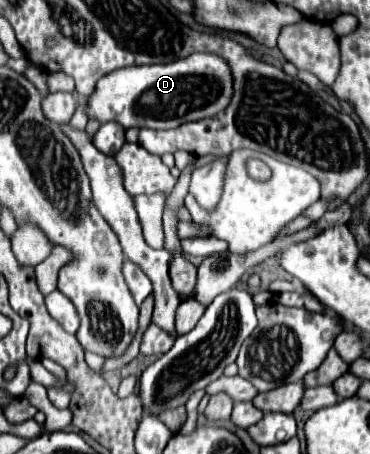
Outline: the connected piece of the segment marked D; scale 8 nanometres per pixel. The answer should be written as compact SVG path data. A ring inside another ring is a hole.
M192 54L188 58L176 60L172 64L154 64L154 66L128 66L112 70L110 74L102 76L94 92L86 98L86 116L98 120L100 124L116 122L122 128L154 128L154 130L168 130L178 128L180 124L210 118L222 112L232 98L232 72L228 64L214 56L214 54Z

